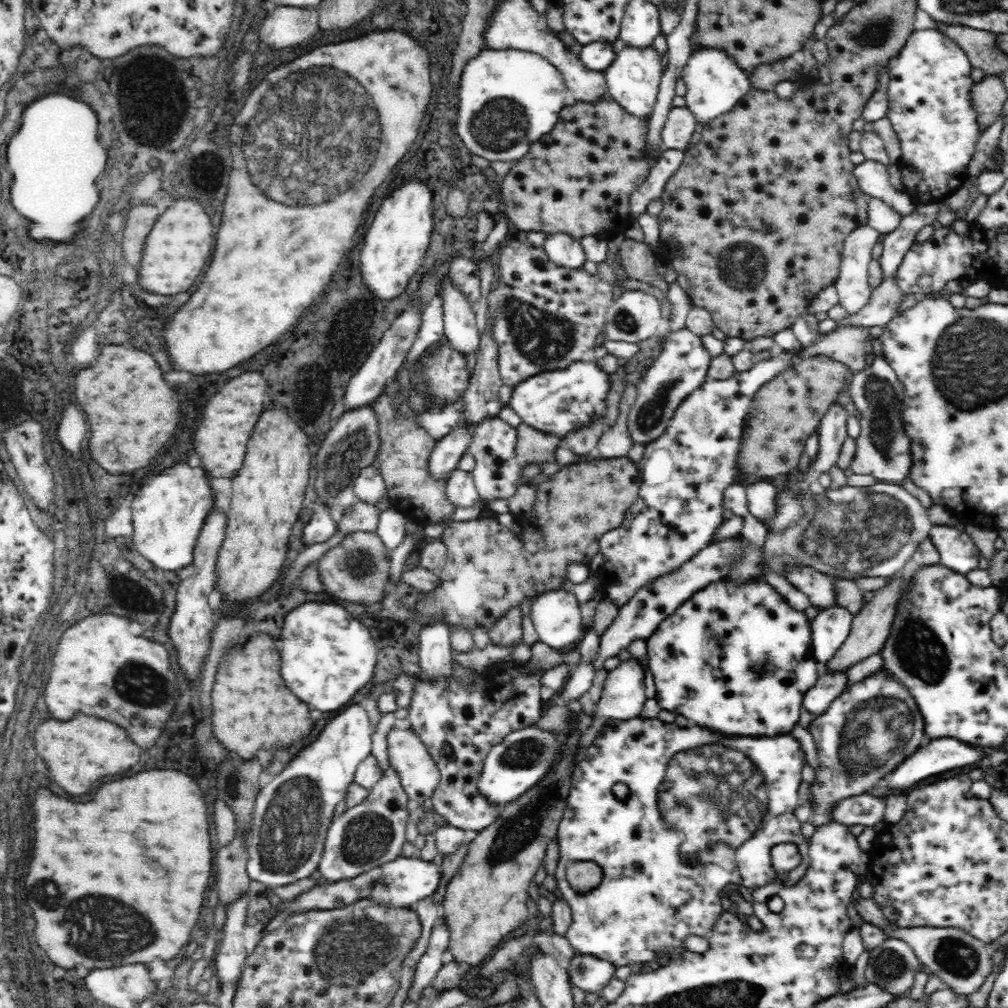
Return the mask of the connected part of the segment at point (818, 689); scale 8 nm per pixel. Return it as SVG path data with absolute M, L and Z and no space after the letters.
M847 670L823 672L816 684L804 695L803 708L816 717L820 716L848 687Z

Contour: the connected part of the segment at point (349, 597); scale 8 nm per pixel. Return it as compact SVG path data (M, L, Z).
M360 530L346 535L336 547L327 551L317 560L319 577L327 591L340 600L368 604L380 602L389 592L390 550L377 535L376 531Z

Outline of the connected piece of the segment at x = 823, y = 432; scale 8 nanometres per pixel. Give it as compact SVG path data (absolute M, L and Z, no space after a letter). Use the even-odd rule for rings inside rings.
M837 401L828 409L822 417L819 426L819 449L816 462L810 466L810 474L806 476L806 482L802 484L804 490L810 490L810 484L816 482L816 478L822 472L828 472L837 466L838 458L841 457L842 443L848 437L846 432L846 422L848 422L848 412L846 407Z

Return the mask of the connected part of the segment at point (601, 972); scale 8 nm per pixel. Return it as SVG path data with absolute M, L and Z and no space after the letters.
M577 954L569 960L569 975L573 986L586 992L601 991L615 976L617 967L592 955Z

